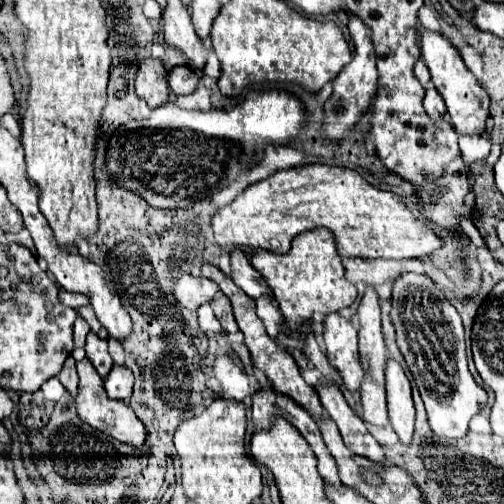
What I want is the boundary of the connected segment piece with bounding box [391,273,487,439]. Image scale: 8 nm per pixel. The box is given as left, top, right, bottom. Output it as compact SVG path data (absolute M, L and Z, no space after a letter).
M403 273L393 281L391 323L397 331L397 345L421 391L431 431L447 439L463 437L471 417L487 403L487 391L475 383L467 369L463 323L457 309L431 277Z

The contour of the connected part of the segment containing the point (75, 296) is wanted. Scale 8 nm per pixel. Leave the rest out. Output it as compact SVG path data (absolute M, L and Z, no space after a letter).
M59 289L59 301L71 309L79 309L83 305L89 303L89 299L85 295L79 295L79 293L69 293L65 289Z

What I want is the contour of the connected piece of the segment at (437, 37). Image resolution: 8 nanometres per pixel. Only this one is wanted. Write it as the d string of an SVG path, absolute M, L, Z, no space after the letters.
M419 29L419 47L421 47L421 59L429 67L431 81L435 89L445 99L447 111L451 115L451 123L459 135L473 135L485 131L485 121L489 115L489 97L479 87L473 73L465 67L459 51L451 45L449 39L445 39L441 33Z

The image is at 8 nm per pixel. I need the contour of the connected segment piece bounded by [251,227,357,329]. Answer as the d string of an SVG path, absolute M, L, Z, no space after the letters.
M321 227L317 231L299 233L291 243L289 253L285 255L257 251L251 257L251 265L263 275L263 279L271 287L289 329L297 329L299 323L311 319L315 309L327 315L351 305L357 297L355 285L345 277L345 269L335 247L335 237L331 235L331 231Z

